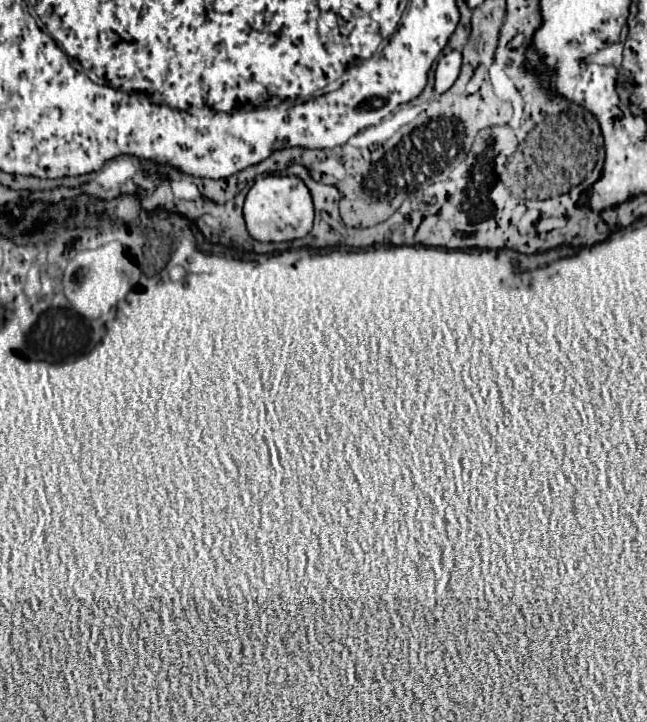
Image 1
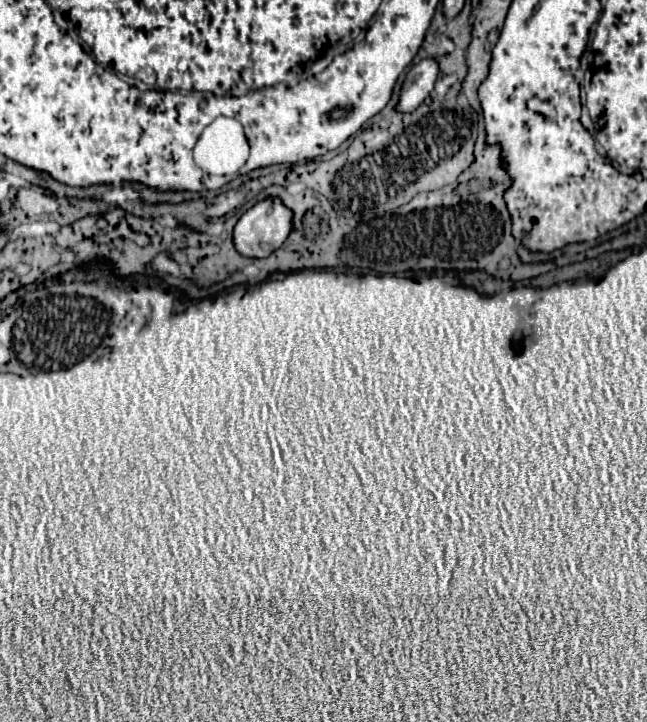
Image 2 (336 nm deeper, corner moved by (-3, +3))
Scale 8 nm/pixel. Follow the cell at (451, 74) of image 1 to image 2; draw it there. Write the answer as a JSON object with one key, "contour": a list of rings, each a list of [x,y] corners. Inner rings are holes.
{"contour":[[[425,58],[419,64],[415,64],[403,82],[401,98],[397,104],[399,112],[413,112],[417,110],[423,100],[431,94],[435,82],[439,76],[439,62],[433,58]]]}

